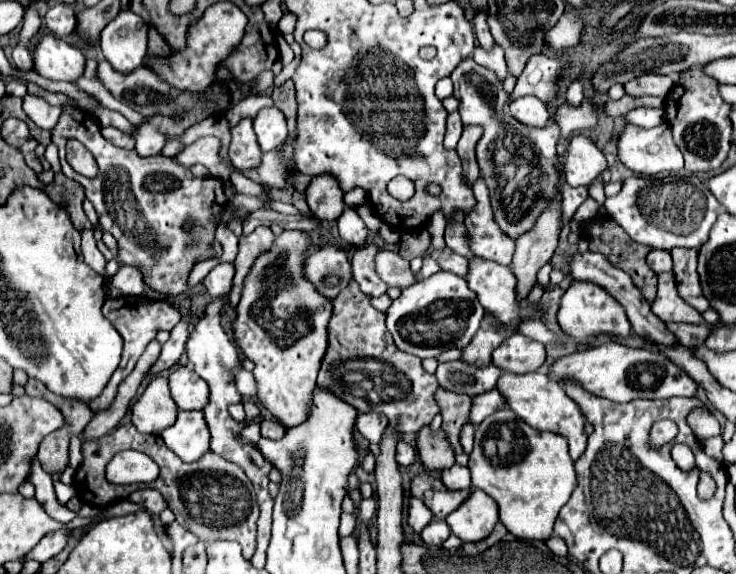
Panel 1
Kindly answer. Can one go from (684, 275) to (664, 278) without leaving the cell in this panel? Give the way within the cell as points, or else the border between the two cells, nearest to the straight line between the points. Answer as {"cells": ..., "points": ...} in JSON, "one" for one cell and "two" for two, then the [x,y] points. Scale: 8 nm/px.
{"cells":"two","points":[[672,272],[681,299],[684,299],[702,314]]}

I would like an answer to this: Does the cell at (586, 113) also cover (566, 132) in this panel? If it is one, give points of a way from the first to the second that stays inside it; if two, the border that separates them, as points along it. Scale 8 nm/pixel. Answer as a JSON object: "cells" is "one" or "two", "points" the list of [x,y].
{"cells":"one","points":[[566,131]]}

